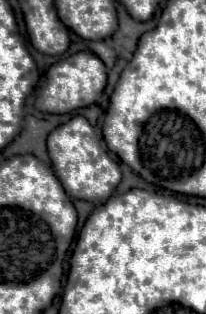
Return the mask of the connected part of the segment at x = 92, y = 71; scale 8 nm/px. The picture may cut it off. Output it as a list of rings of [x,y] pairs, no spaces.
[[[80,51],[70,55],[68,59],[52,65],[46,73],[46,83],[40,87],[38,97],[36,97],[36,109],[44,111],[44,113],[68,113],[74,109],[82,109],[88,107],[96,101],[96,97],[102,93],[106,85],[106,67],[104,63],[88,51]]]

